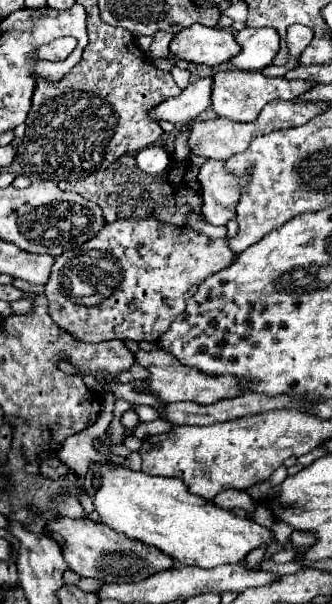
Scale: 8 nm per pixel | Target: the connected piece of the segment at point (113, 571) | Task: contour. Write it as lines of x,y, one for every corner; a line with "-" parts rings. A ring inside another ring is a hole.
61,517
61,519
53,519
47,531
63,539
61,543
63,557
69,563
69,567
81,577
93,577
103,583
133,583
173,567
173,559
163,551
159,551
157,547
149,547
137,539
129,539
127,535
121,535
111,527
105,527
105,523
93,523
91,519

